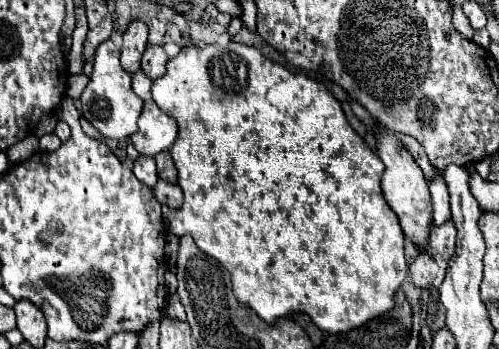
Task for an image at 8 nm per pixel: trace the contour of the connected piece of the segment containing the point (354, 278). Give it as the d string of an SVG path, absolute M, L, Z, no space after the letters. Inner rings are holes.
M234 41L228 43L226 47L222 45L206 45L202 49L194 45L182 47L182 51L174 59L168 59L166 69L168 69L166 75L154 81L152 97L160 105L160 109L170 117L174 117L178 123L178 139L174 141L170 153L178 169L178 185L184 191L182 209L174 211L162 207L166 229L180 237L192 235L194 243L206 255L220 261L232 275L232 289L238 301L242 301L242 305L252 309L266 323L274 323L276 319L286 317L292 311L304 311L310 315L310 319L320 331L342 333L356 329L366 321L390 311L394 307L394 293L406 279L408 271L408 263L404 257L404 235L396 213L388 207L380 189L384 163L366 145L364 137L350 127L338 99L322 83L306 75L294 75L286 67L268 61L258 49Z

